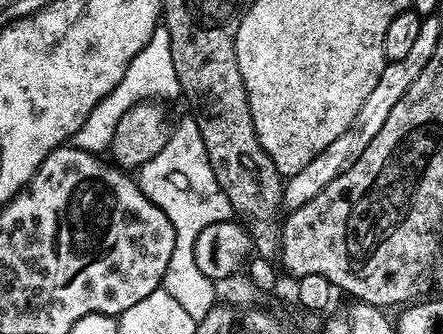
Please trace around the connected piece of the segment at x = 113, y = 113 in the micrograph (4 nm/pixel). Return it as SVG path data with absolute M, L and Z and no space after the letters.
M160 24L157 25L156 31L142 48L142 52L138 52L138 56L134 56L134 60L130 60L122 80L118 80L116 87L92 109L90 116L86 116L86 124L82 124L82 128L78 128L78 132L72 134L71 145L97 156L103 155L109 149L115 125L122 116L125 116L126 112L130 112L136 105L149 100L179 99L180 97L178 76L172 73L168 30L163 24Z

